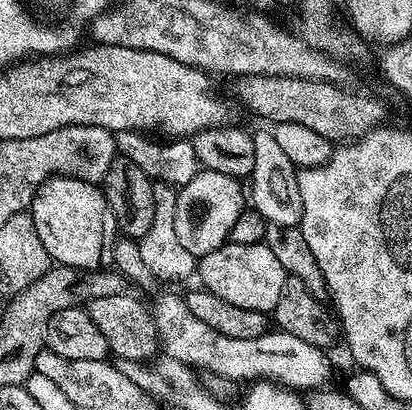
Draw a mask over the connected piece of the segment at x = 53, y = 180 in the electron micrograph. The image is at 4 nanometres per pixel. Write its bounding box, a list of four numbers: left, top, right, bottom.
[30,176,118,270]

